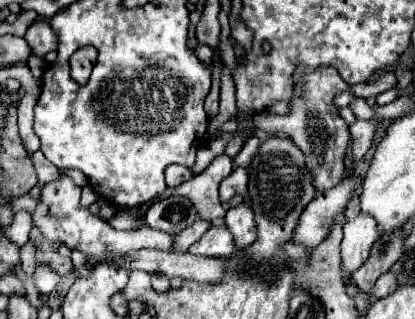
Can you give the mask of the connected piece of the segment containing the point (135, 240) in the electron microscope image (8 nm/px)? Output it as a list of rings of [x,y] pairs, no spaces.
[[[59,176],[57,180],[45,184],[41,198],[39,198],[39,206],[37,212],[33,214],[33,224],[43,232],[43,236],[51,242],[63,242],[69,248],[79,248],[85,256],[101,256],[101,254],[129,254],[133,250],[141,250],[141,248],[159,248],[159,250],[173,250],[173,236],[161,232],[161,230],[153,230],[149,226],[141,226],[139,230],[115,230],[107,224],[107,220],[93,216],[89,210],[81,210],[79,208],[79,200],[81,200],[81,188],[73,184],[71,178],[67,176]]]

